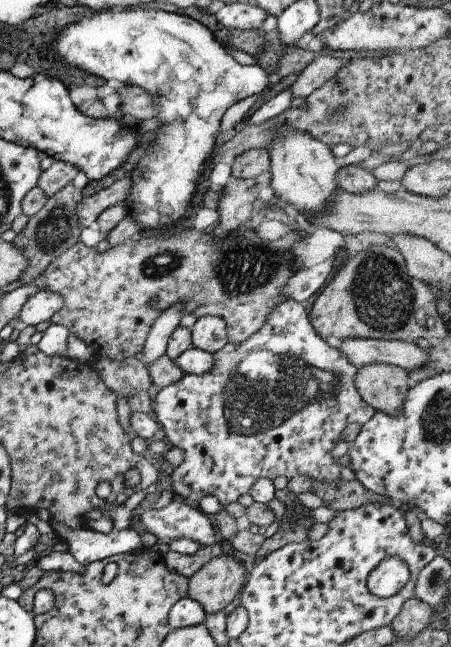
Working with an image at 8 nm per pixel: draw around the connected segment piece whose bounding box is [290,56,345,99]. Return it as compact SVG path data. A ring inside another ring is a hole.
M318 56L300 72L298 80L290 88L294 98L307 98L320 86L330 81L339 70L343 68L345 61L332 56Z

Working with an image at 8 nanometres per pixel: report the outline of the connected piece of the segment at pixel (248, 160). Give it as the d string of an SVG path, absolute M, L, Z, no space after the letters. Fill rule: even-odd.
M250 149L238 155L232 165L231 178L244 180L262 180L271 169L271 159L266 149Z

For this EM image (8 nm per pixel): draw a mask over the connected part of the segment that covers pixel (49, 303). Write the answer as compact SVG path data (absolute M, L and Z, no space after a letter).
M40 290L22 306L17 317L21 326L32 325L36 327L46 320L51 320L63 305L64 298L57 292Z

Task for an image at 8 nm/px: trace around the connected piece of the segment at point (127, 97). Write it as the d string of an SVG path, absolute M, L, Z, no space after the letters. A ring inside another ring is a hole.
M124 85L118 90L118 96L122 98L123 115L133 116L138 123L156 116L156 104L144 88Z

